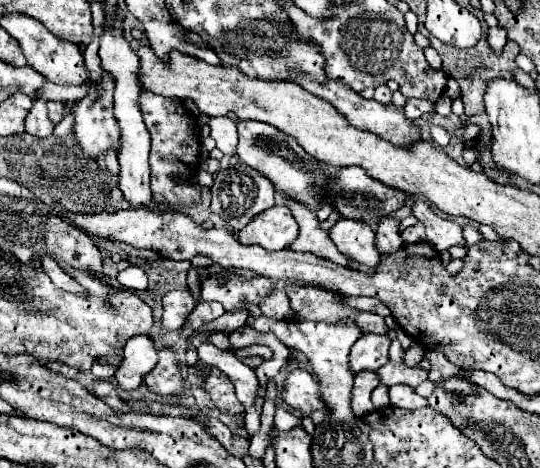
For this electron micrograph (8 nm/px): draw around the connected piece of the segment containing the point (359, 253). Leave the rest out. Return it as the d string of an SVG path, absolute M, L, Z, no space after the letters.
M340 219L330 229L330 237L348 259L366 267L378 265L380 253L376 249L376 237L366 223L356 219Z

